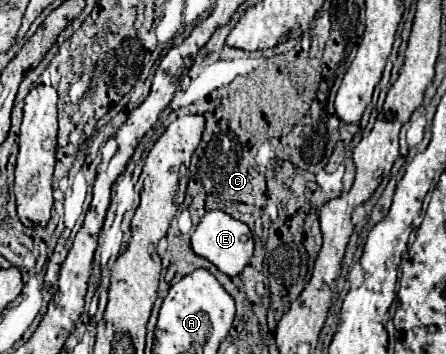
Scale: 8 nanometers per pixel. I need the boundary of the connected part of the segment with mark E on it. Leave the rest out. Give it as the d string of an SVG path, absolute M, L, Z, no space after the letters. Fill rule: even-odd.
M213 210L201 218L195 234L191 236L191 248L197 256L203 256L211 264L215 264L219 272L233 278L241 274L241 270L249 264L253 256L253 234L245 222L229 216L223 210Z

